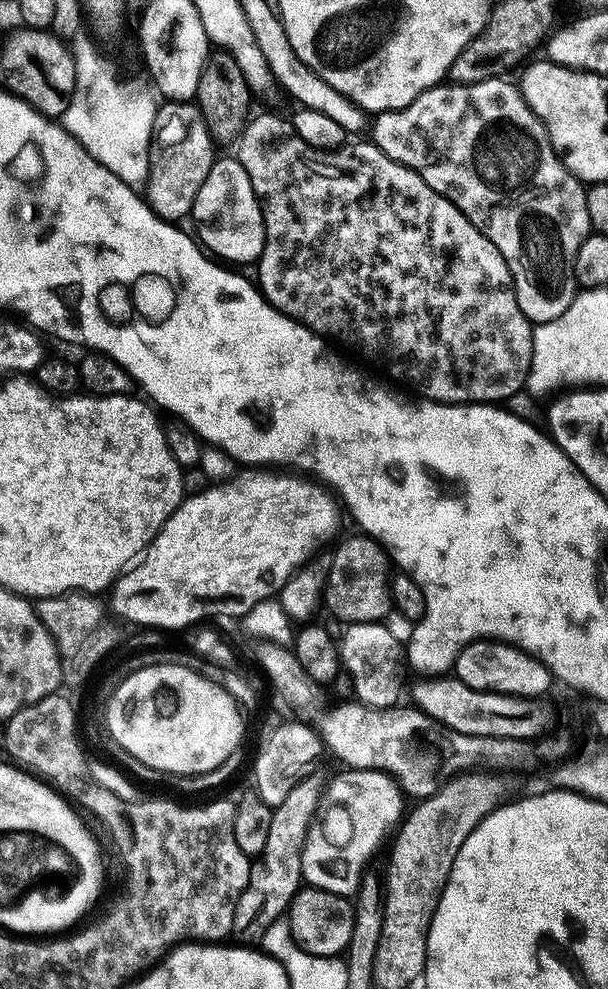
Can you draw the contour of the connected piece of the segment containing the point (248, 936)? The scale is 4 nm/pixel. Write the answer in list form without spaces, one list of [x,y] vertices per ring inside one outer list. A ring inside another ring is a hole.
[[[313,774],[298,782],[298,786],[294,786],[290,794],[286,794],[286,799],[272,809],[266,846],[255,857],[250,870],[250,882],[236,900],[232,930],[237,937],[240,935],[244,939],[241,941],[259,941],[265,930],[291,908],[293,898],[302,887],[302,850],[306,846],[312,819],[316,817],[325,789],[325,778],[320,777],[320,774]]]

